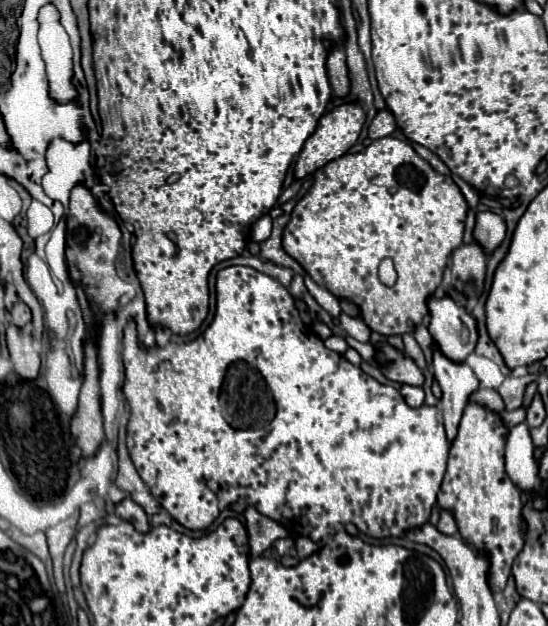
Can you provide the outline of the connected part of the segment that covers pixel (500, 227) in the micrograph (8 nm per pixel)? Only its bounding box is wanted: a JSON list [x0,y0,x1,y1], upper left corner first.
[474,212,506,254]

